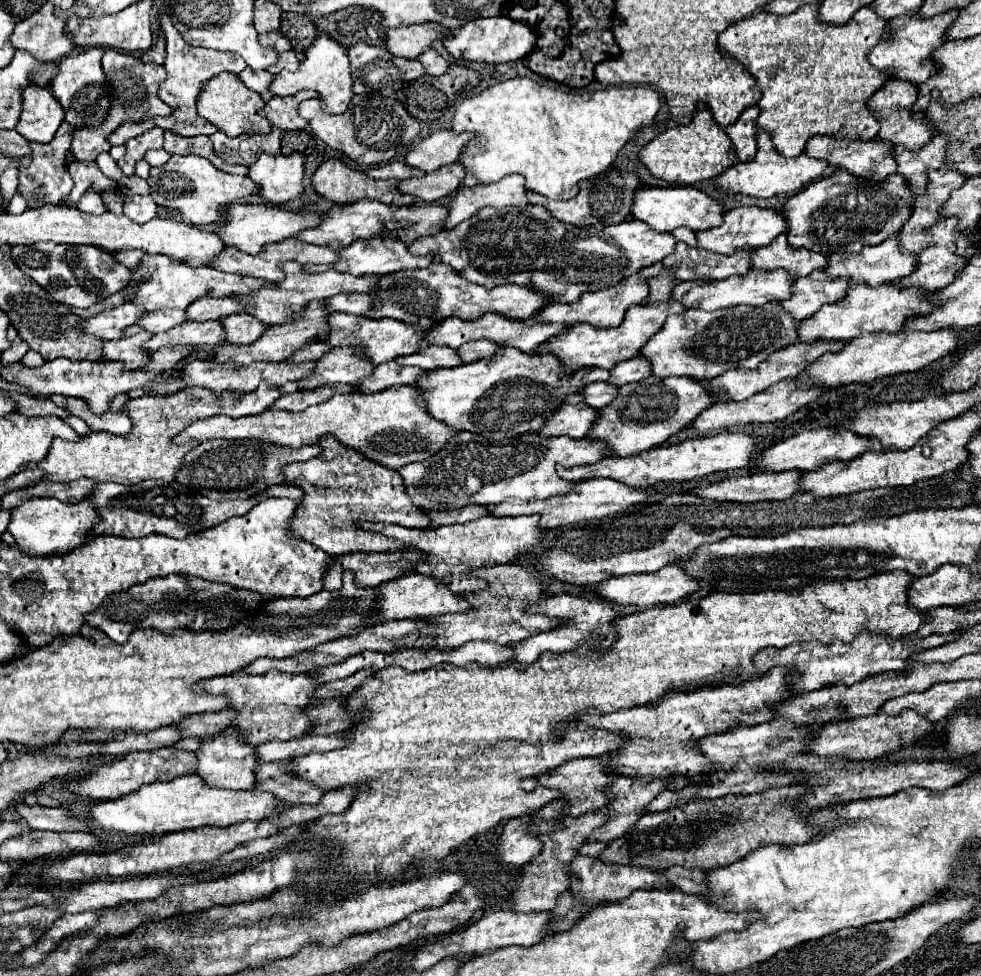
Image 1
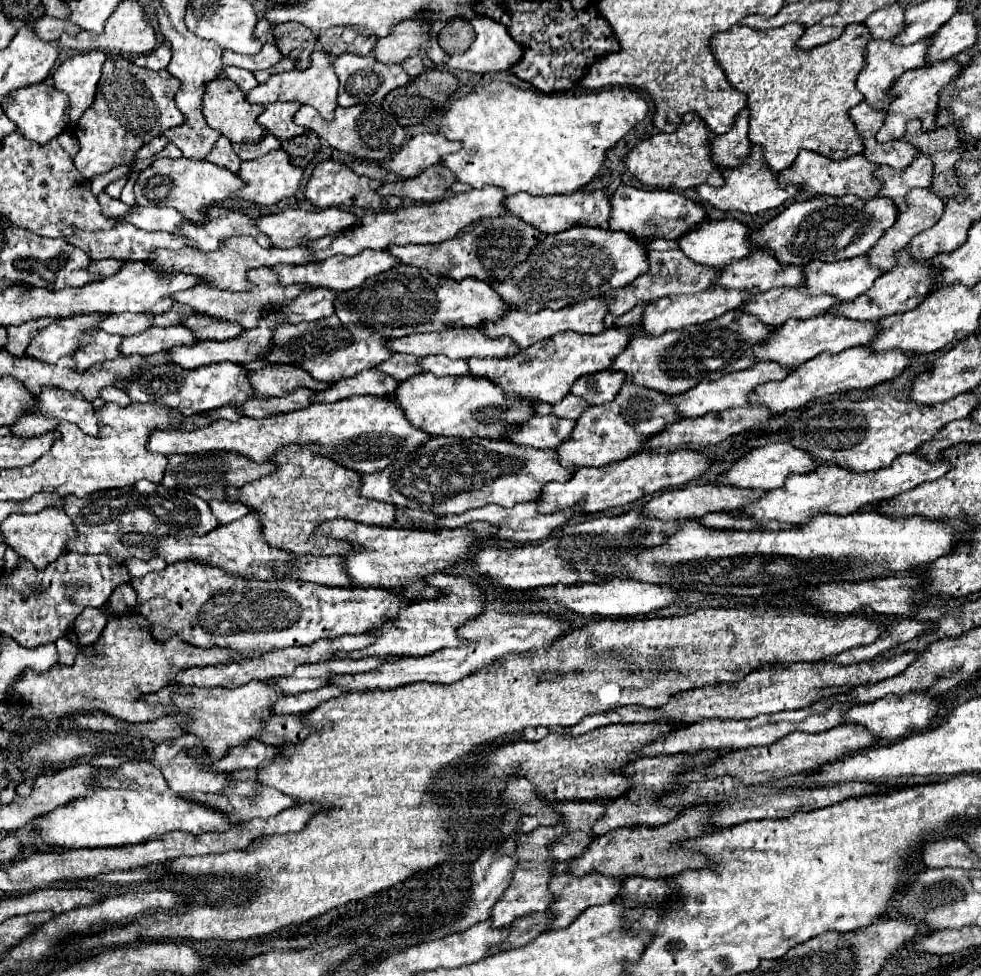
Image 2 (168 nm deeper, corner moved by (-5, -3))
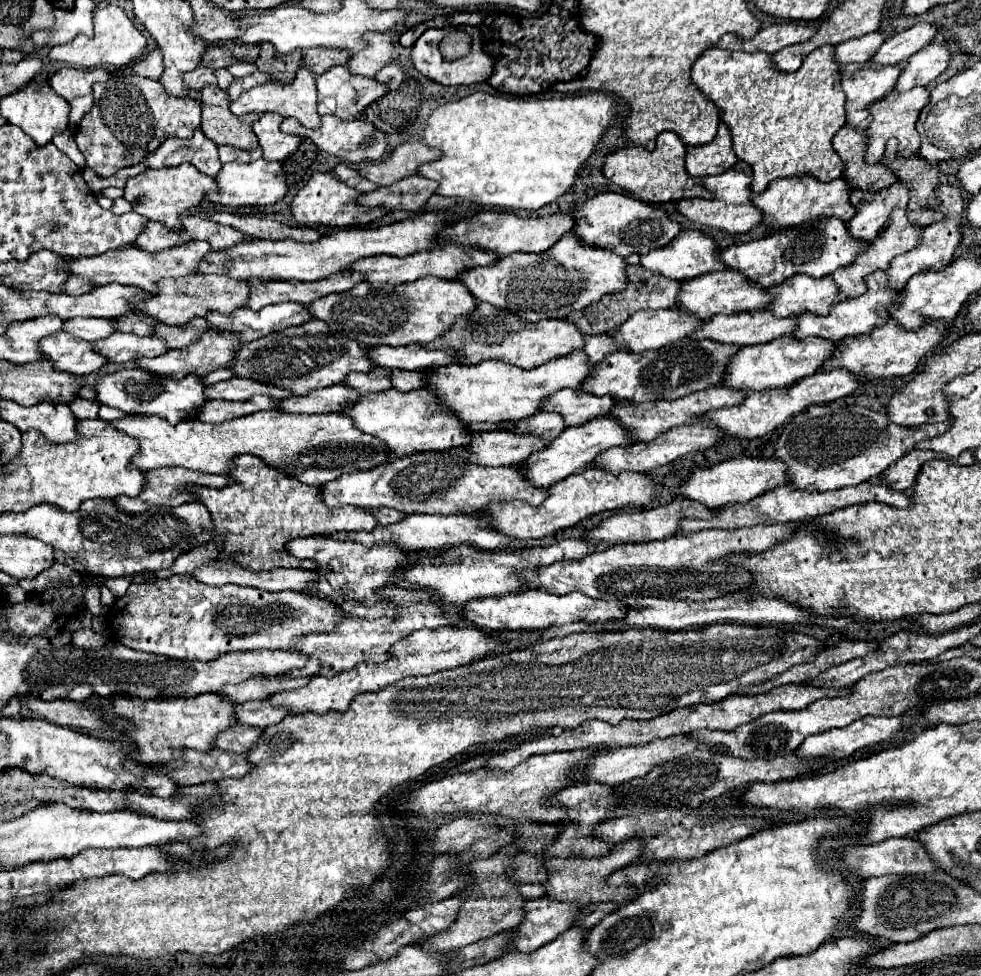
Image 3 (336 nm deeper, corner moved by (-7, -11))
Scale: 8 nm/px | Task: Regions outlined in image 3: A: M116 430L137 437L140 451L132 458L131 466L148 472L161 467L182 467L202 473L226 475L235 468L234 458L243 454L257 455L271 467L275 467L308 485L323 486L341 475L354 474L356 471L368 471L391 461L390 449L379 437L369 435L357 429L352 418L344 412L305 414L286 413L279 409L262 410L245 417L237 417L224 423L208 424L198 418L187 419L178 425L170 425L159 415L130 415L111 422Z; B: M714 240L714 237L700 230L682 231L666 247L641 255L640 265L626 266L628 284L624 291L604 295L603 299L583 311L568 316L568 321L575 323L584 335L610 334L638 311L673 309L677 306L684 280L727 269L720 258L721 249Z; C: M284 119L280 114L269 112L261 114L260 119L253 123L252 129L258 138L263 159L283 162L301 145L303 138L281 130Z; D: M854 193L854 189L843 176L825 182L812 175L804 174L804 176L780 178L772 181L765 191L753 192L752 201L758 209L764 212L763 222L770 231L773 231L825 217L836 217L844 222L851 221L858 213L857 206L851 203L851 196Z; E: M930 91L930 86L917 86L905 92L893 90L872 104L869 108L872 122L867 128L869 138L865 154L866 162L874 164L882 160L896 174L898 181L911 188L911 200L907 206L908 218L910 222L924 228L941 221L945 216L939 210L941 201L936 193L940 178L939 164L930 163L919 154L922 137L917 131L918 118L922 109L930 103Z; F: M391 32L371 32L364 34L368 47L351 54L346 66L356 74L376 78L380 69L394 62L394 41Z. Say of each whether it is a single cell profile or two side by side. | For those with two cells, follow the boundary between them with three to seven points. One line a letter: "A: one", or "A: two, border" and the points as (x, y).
A: one
B: two, border (640, 264), (654, 272), (659, 272), (682, 282)
C: one
D: one
E: two, border (918, 154), (902, 156), (897, 152), (897, 140), (892, 137), (886, 143), (882, 159)
F: one

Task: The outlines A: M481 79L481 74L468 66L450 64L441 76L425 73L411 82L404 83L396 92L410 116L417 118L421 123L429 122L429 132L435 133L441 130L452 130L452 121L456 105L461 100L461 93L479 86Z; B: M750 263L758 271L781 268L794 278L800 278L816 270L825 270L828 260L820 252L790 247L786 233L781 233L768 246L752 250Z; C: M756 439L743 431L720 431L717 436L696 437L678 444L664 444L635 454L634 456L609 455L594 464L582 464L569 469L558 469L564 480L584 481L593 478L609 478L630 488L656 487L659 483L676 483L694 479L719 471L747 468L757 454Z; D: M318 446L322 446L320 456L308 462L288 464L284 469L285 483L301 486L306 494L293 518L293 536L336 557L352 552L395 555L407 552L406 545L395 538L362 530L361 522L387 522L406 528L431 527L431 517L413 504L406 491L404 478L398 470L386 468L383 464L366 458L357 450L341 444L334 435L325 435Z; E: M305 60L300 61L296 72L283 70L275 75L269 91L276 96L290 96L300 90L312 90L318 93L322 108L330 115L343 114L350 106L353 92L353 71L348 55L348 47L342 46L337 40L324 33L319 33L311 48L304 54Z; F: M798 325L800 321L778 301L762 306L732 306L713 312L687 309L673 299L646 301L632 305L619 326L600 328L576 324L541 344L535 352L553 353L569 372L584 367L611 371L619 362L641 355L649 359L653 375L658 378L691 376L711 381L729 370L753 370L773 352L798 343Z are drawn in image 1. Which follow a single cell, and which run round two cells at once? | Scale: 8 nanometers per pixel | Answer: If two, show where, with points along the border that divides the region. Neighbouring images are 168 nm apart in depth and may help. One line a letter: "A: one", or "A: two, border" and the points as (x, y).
A: one
B: one
C: one
D: one
E: one
F: two, border (687, 311), (681, 314), (669, 314), (661, 328), (640, 348), (640, 354)

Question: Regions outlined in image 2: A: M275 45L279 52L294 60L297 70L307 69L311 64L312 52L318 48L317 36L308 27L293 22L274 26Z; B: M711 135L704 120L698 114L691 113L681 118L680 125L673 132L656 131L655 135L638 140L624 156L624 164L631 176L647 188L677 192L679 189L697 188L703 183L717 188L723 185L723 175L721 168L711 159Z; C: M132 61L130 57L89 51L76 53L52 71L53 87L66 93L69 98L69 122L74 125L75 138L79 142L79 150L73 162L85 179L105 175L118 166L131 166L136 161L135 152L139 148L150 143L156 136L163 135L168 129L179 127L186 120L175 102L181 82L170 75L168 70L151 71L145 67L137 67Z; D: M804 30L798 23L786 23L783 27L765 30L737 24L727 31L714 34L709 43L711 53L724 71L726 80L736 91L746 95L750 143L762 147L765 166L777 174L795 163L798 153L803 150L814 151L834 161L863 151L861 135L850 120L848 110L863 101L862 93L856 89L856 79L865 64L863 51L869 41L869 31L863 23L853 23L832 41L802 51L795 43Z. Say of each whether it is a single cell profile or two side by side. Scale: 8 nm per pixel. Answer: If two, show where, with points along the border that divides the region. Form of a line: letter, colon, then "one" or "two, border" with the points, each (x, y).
A: one
B: one
C: two, border (107, 54), (101, 66), (93, 100), (83, 111), (75, 125)
D: one

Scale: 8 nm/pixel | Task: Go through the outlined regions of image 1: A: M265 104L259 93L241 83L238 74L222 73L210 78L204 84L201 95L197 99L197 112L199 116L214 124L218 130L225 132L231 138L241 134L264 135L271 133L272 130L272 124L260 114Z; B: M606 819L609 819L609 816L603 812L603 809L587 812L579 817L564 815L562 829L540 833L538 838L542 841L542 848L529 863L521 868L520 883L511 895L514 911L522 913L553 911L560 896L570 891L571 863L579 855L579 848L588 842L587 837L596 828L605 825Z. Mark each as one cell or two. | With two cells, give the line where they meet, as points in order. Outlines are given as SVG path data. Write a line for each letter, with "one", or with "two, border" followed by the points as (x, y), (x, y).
A: one
B: one

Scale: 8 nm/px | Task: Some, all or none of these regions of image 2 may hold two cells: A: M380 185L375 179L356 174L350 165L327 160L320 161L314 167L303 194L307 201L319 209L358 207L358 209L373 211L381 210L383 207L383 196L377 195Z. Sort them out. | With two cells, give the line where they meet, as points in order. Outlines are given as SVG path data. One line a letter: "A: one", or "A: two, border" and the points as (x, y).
A: one

